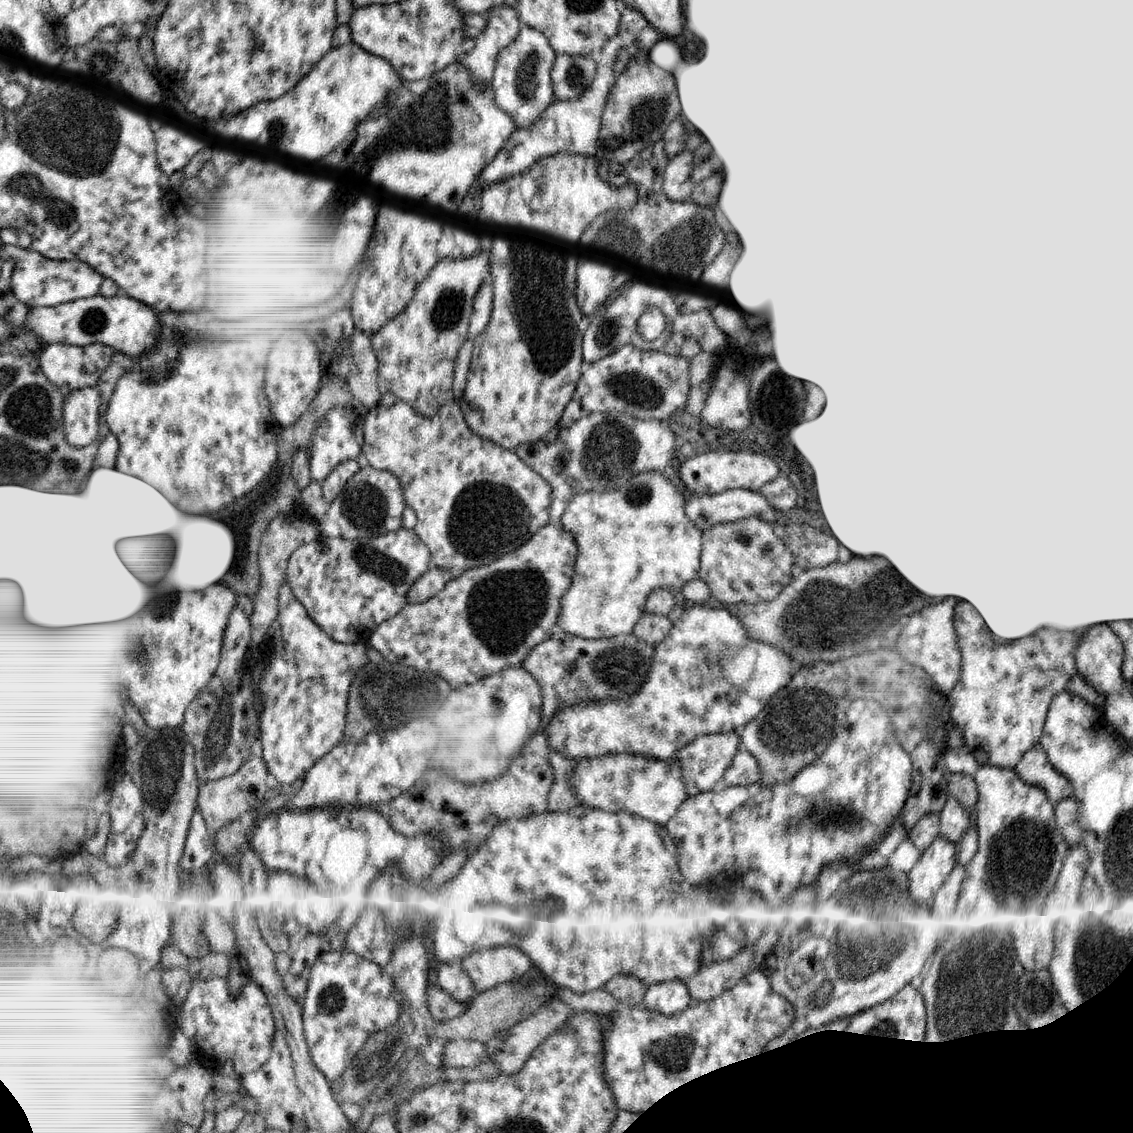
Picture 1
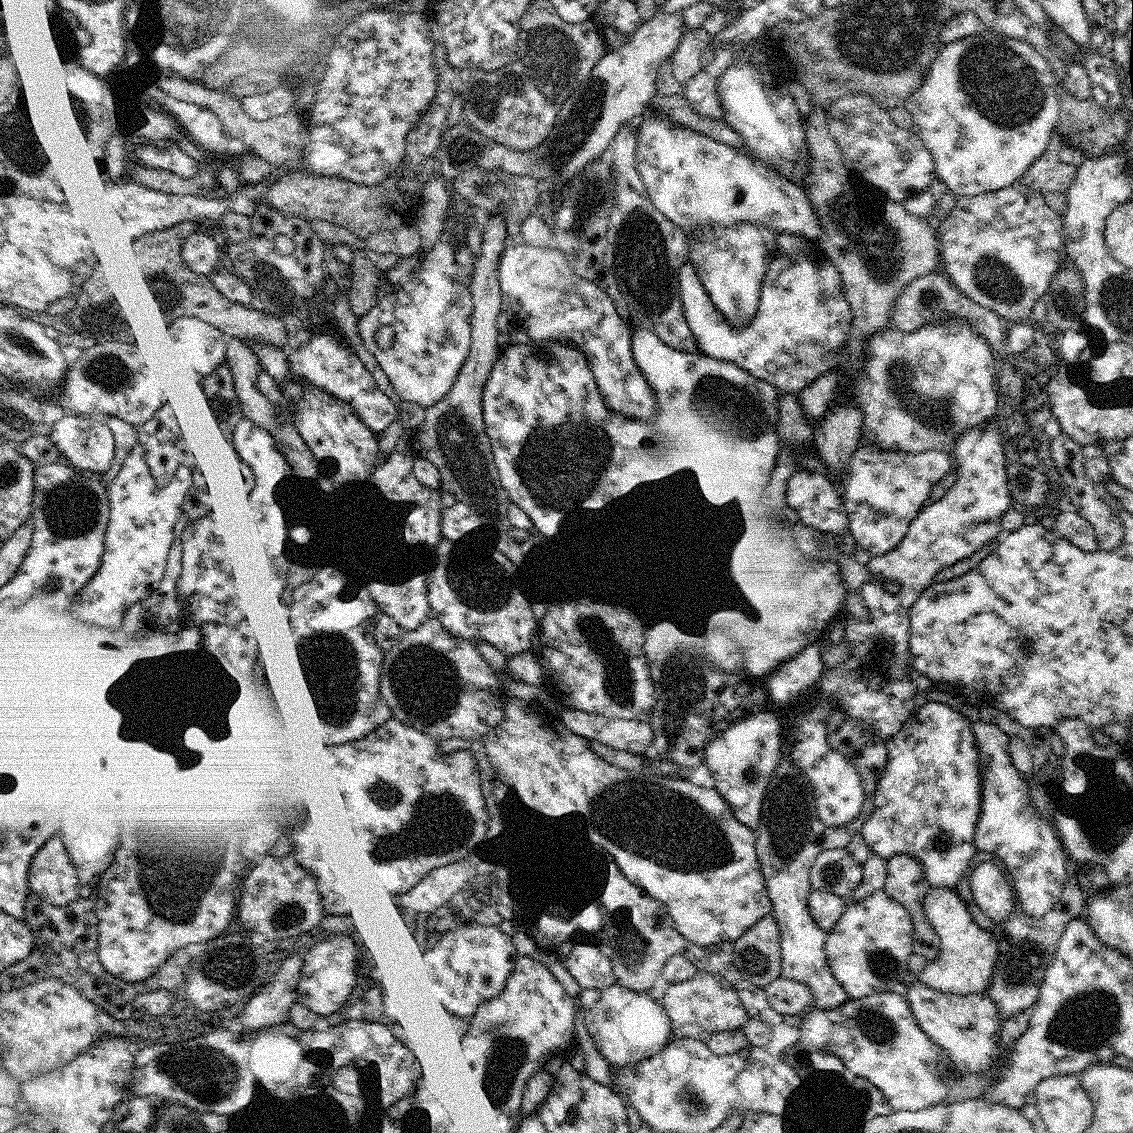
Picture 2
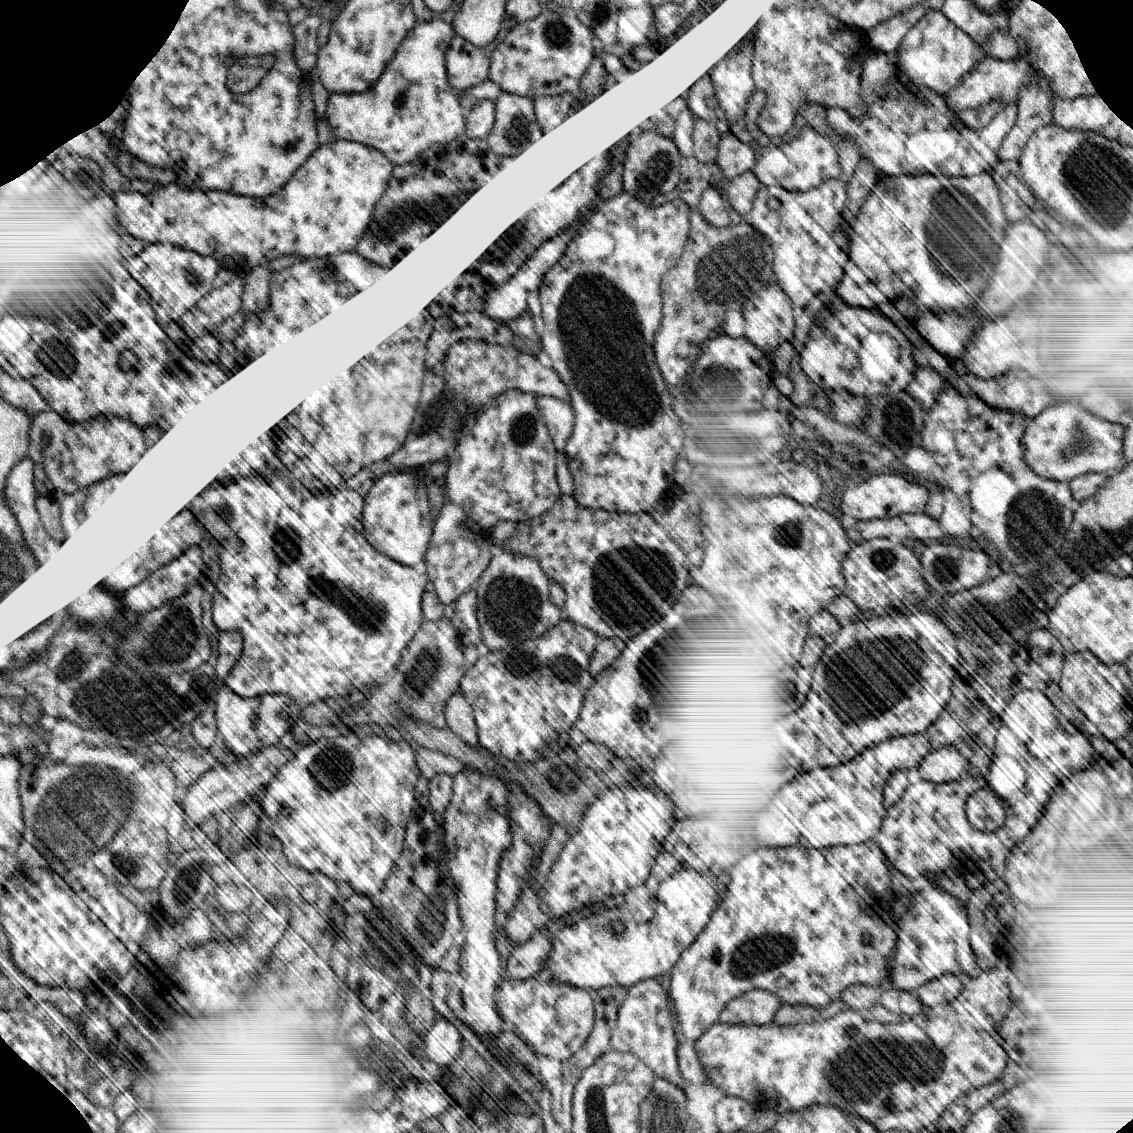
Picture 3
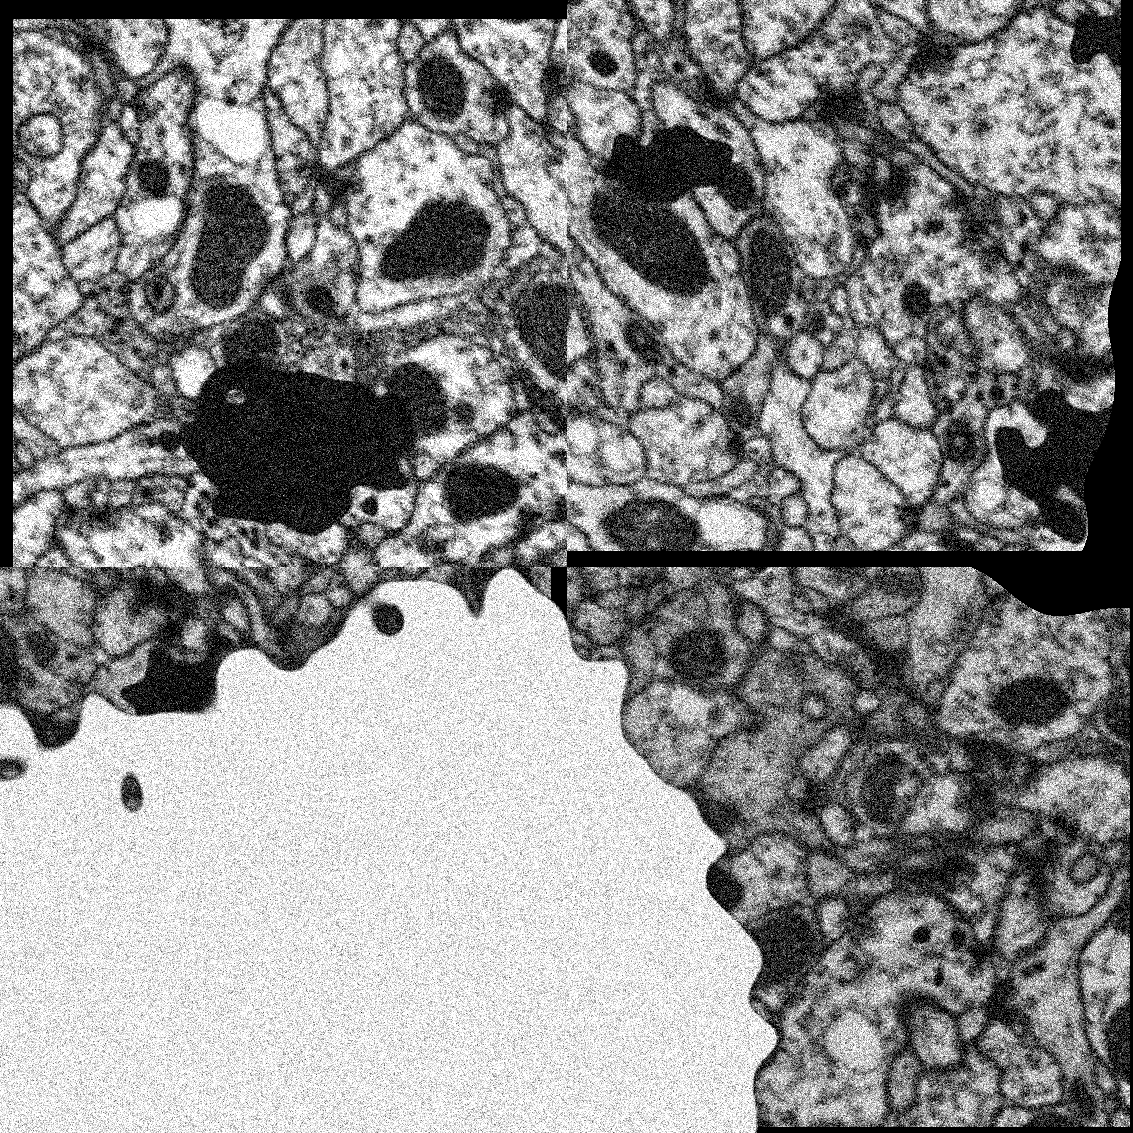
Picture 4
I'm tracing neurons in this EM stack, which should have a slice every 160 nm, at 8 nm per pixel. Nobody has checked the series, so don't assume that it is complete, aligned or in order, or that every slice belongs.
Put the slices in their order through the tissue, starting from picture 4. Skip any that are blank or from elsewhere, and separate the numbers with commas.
4, 2, 3, 1

